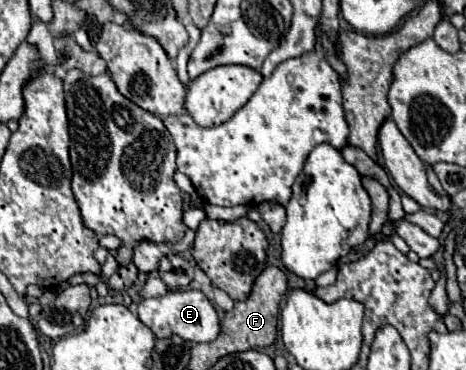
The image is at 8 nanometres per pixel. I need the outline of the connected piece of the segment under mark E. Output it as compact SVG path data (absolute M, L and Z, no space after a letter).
M199 290L169 292L159 298L143 298L139 302L139 320L153 330L157 338L169 338L173 334L189 342L211 342L219 334L219 316L209 298Z

